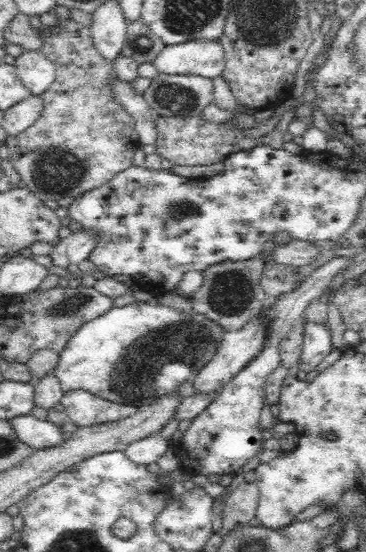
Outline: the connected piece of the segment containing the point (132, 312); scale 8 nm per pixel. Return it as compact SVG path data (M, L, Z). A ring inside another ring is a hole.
M152 301L135 302L127 306L112 307L102 316L87 322L81 326L67 346L59 352L57 370L55 377L61 383L63 392L69 390L83 389L93 394L106 398L111 402L121 402L140 407L139 400L143 396L154 396L156 398L156 389L154 381L159 376L163 366L172 362L182 362L191 367L191 374L197 375L205 364L213 360L213 356L219 350L219 344L227 332L221 326L207 318L205 315L188 314L166 306L165 304L154 304Z

